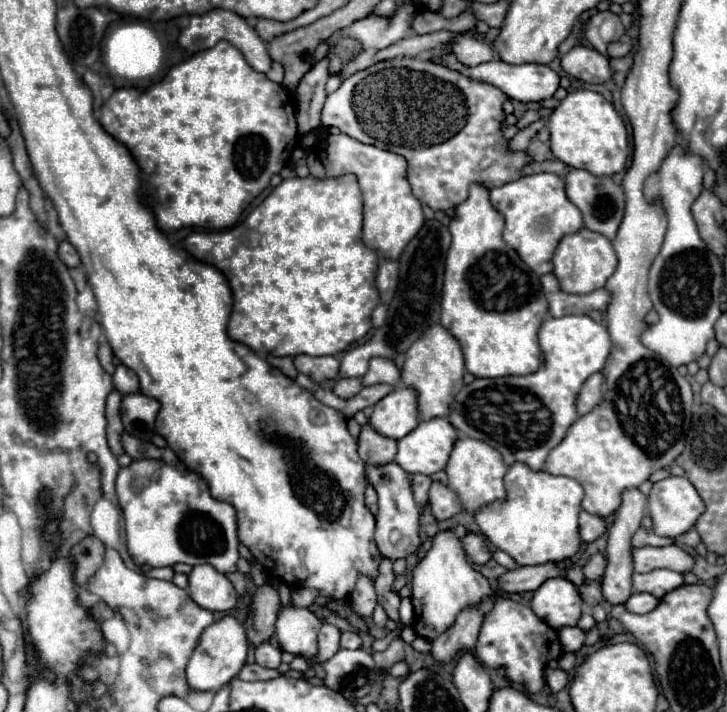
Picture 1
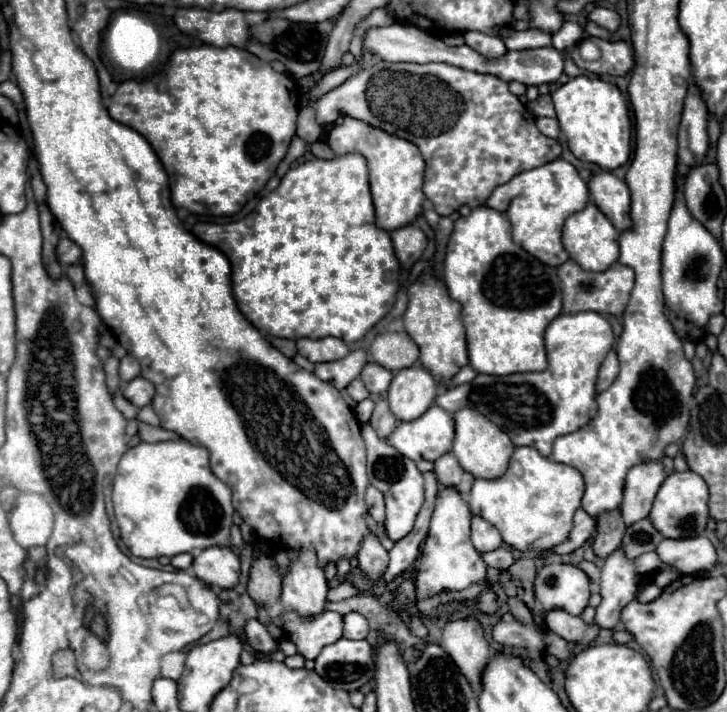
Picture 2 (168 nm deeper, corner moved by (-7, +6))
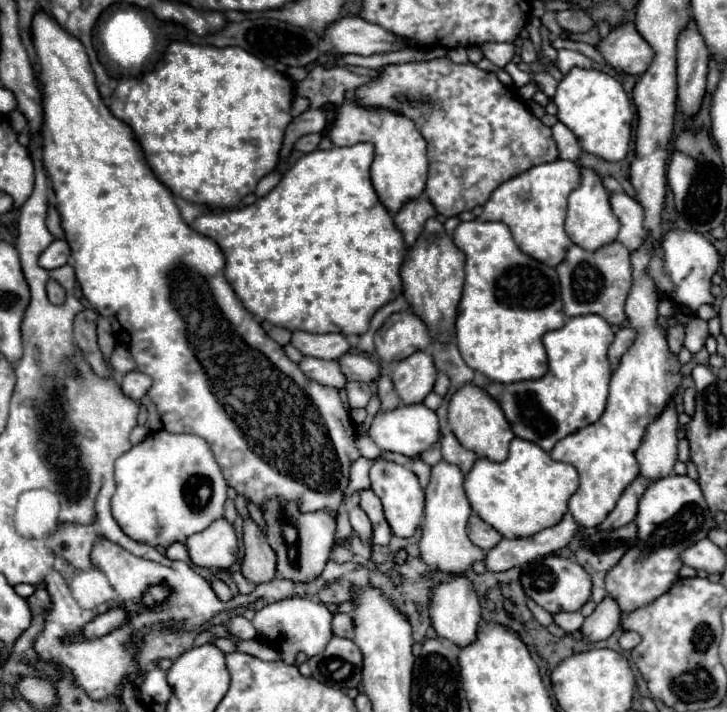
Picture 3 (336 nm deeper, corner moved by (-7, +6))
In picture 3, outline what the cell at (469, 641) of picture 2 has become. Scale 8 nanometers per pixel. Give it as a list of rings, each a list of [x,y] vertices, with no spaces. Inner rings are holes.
[[[453,576],[451,582],[439,584],[433,590],[429,614],[431,614],[433,628],[435,628],[439,638],[449,640],[457,648],[465,648],[465,646],[475,642],[477,630],[479,630],[479,624],[481,624],[481,606],[479,606],[477,594],[473,590],[473,584],[465,576]]]

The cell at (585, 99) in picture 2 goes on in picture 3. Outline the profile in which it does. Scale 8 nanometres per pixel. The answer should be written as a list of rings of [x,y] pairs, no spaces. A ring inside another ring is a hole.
[[[575,68],[559,82],[553,102],[557,106],[557,118],[577,136],[583,152],[607,162],[619,162],[627,156],[633,112],[629,96],[613,76],[599,70]]]

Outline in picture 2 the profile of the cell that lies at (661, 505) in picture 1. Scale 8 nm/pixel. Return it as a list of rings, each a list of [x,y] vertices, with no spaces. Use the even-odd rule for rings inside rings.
[[[691,470],[673,472],[661,484],[647,518],[651,518],[653,526],[659,530],[659,534],[663,534],[663,538],[695,538],[705,534],[707,528],[707,520],[709,520],[707,500],[709,500],[707,484],[699,474]]]

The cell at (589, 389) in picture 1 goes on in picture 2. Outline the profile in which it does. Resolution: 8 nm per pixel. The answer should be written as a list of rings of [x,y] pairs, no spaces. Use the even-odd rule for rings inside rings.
[[[615,348],[607,354],[607,358],[603,360],[603,366],[599,370],[599,380],[597,380],[597,392],[603,392],[611,386],[611,382],[617,378],[619,374],[619,360],[617,360],[617,352]]]

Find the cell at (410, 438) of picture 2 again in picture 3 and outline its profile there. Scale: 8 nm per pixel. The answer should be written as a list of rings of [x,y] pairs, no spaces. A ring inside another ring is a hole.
[[[425,404],[419,406],[399,406],[387,414],[377,414],[371,428],[369,428],[369,436],[371,440],[387,452],[397,452],[397,454],[405,454],[405,456],[419,456],[421,452],[429,450],[431,446],[435,446],[441,440],[441,430],[439,430],[439,418],[437,414],[427,408]]]

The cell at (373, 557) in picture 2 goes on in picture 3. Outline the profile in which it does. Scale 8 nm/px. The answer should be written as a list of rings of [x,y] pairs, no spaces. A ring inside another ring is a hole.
[[[357,506],[349,512],[349,520],[351,520],[353,532],[361,538],[361,542],[373,546],[373,528],[371,528],[371,520],[367,518],[367,514]]]

